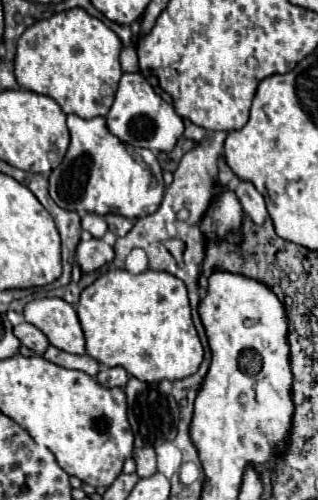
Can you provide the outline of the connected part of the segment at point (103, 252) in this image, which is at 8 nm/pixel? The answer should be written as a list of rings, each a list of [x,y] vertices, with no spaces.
[[[102,239],[80,241],[76,249],[76,259],[82,273],[94,273],[114,259],[114,249],[106,245]]]

